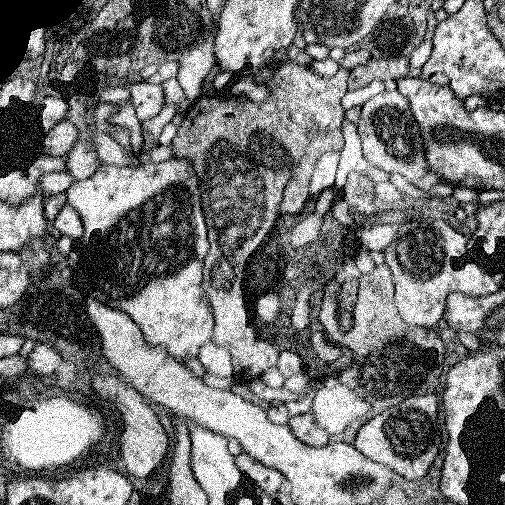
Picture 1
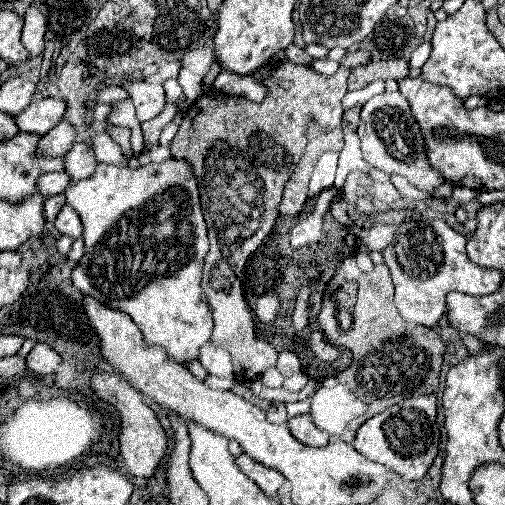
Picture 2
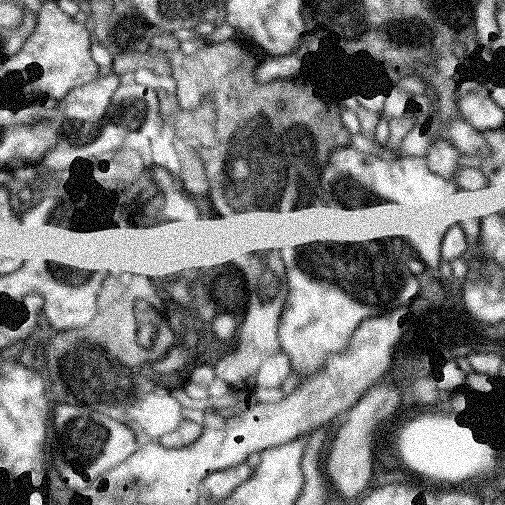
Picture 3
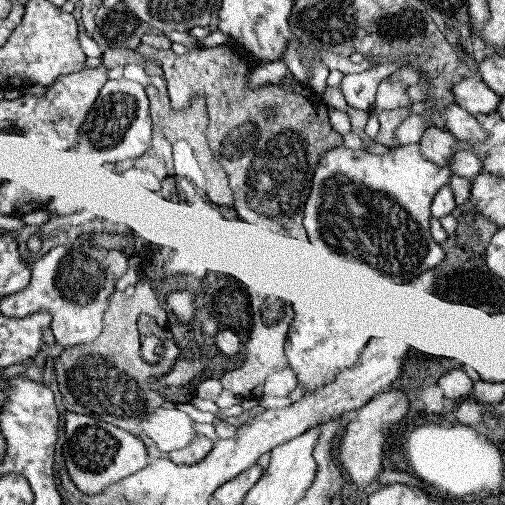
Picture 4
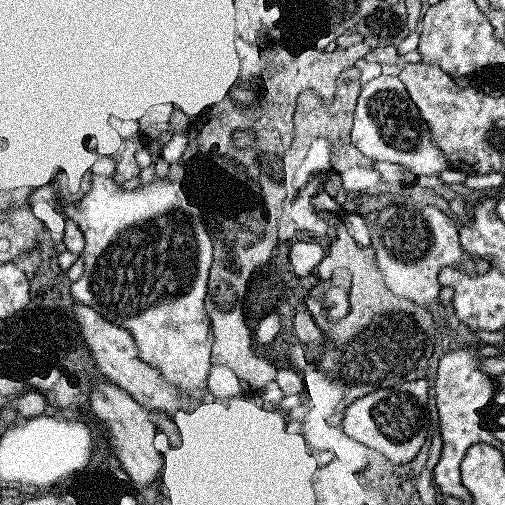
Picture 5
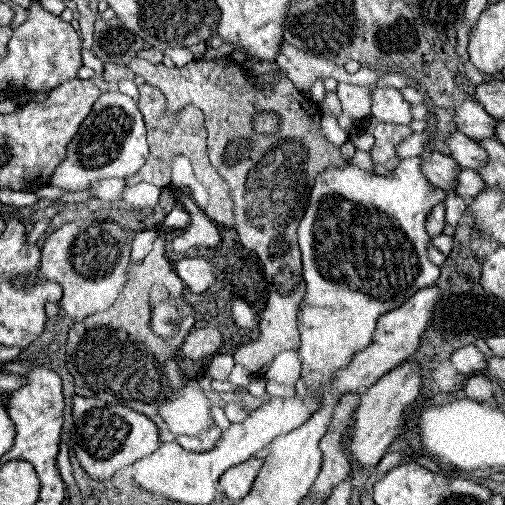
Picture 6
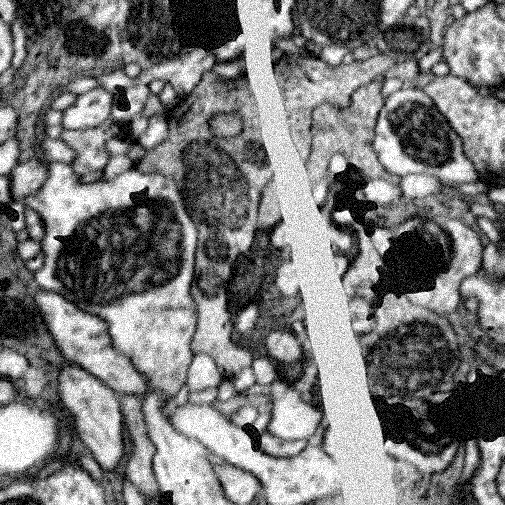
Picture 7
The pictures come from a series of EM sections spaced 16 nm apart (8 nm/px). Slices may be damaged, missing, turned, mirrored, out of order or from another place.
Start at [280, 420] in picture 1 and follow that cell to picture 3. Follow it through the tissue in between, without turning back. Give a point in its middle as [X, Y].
[213, 420]

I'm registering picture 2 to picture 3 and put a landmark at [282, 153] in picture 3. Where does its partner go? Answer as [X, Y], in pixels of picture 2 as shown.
[236, 168]

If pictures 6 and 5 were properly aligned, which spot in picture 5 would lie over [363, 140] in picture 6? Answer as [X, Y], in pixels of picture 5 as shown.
[146, 156]

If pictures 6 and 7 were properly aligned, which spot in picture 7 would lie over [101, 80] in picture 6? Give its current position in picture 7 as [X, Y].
[422, 77]

